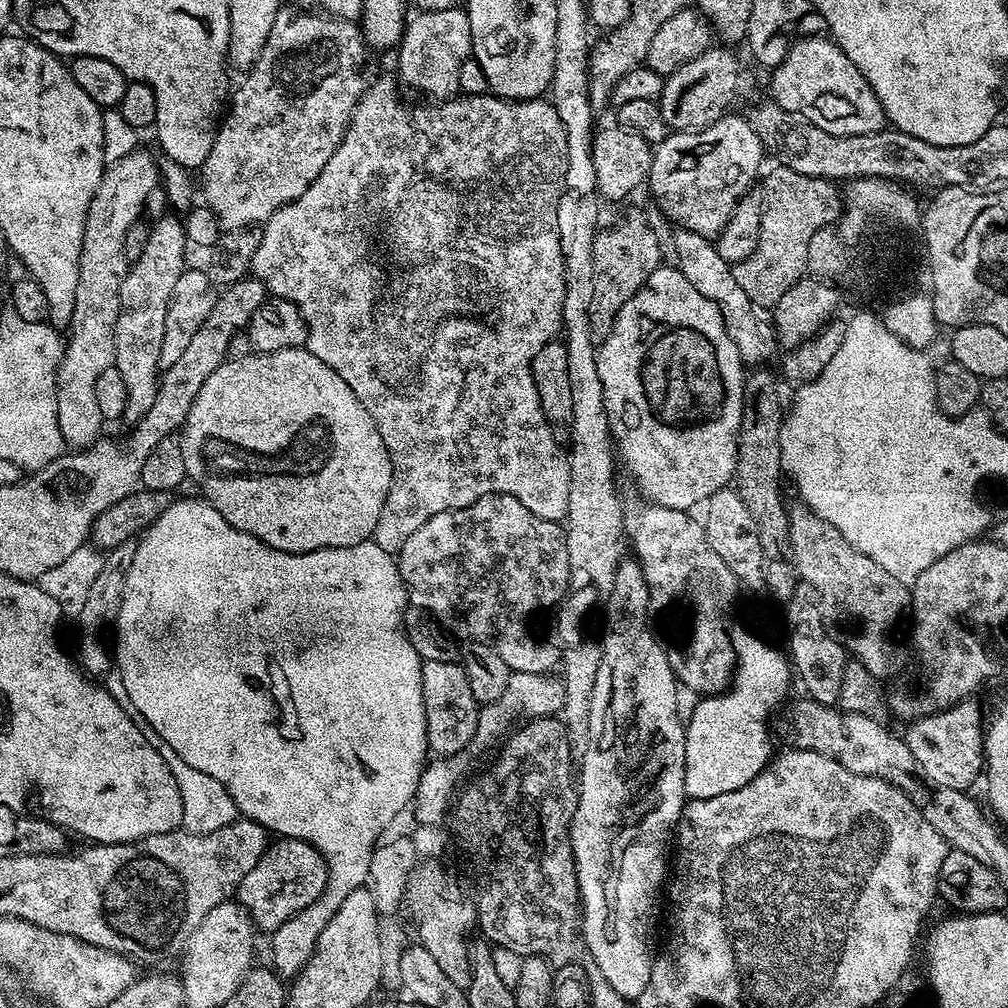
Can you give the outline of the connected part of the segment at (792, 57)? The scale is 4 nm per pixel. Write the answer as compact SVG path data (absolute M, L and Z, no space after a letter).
M827 35L797 39L771 76L771 99L782 106L782 110L798 114L818 126L818 130L826 130L826 134L865 136L885 127L886 117L874 90L870 90L858 66L854 66L835 40Z

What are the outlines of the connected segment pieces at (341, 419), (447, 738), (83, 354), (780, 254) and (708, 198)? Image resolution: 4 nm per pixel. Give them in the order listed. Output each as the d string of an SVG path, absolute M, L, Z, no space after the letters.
M307 347L225 359L218 370L214 370L214 374L210 374L210 378L202 382L202 390L198 390L190 406L178 439L182 446L182 458L186 462L187 479L193 480L200 487L199 495L212 504L214 510L218 510L218 514L222 514L222 518L226 518L232 528L258 538L274 550L302 554L323 548L358 546L363 540L375 537L378 518L382 514L382 506L386 502L386 494L392 481L392 463L382 442L382 434L378 434L374 418L370 418L366 406L358 402L354 390L350 390L350 386L346 386L346 382L342 382L342 378L338 378L338 374L330 370L326 362L322 362L322 358L314 358Z
M425 660L420 665L422 674L422 702L426 710L426 734L428 747L437 757L458 754L474 738L478 726L481 705L477 703L463 663L447 660Z
M137 150L131 152L126 158L122 158L114 164L108 164L104 169L104 177L98 186L98 190L94 194L94 198L90 202L90 210L86 214L86 230L82 234L82 254L80 255L80 265L78 266L78 290L74 294L74 314L72 321L69 322L66 329L66 343L63 345L63 356L60 359L59 368L56 369L56 394L57 394L57 420L58 426L61 427L61 433L65 441L72 446L91 446L101 439L100 424L102 425L102 417L98 410L98 402L94 398L94 382L98 378L98 374L102 374L102 370L113 367L115 365L115 324L118 318L118 310L120 309L120 291L122 290L122 282L126 278L130 263L126 260L123 253L123 246L125 245L126 230L128 230L133 223L141 219L140 211L144 208L144 203L148 200L148 195L152 192L152 187L158 184L158 160L151 156L148 152Z
M783 166L773 169L768 177L763 177L766 191L758 246L750 258L734 268L738 286L746 290L753 304L764 310L771 309L778 298L782 298L782 294L786 294L786 290L805 275L810 238L814 238L818 230L839 221L842 215L842 192L836 189L839 187L833 181L823 180L821 176L798 174Z
M729 114L697 132L672 132L655 145L646 188L676 226L715 238L734 214L736 204L761 175L764 143L743 115Z

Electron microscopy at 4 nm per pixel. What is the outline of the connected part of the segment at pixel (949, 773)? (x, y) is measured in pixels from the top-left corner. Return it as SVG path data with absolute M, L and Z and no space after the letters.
M969 698L953 708L945 708L932 716L922 716L906 733L906 741L923 779L937 789L965 791L986 768L984 754L985 721L980 721L980 708Z

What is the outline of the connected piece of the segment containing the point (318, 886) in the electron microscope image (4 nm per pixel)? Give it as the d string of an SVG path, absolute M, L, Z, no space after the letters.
M280 838L265 850L262 858L246 874L246 878L242 878L238 889L238 903L251 916L257 929L265 928L266 933L272 934L323 893L327 878L328 863L315 846L304 840Z

